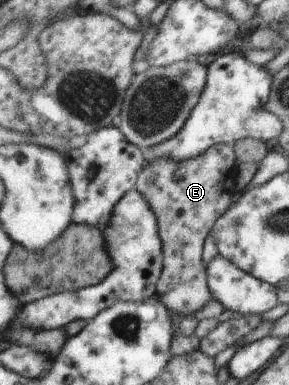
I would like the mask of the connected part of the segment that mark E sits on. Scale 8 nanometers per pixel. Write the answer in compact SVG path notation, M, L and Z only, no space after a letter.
M218 143L196 158L185 161L154 159L139 170L134 189L143 196L154 213L163 249L155 296L167 305L169 311L186 316L200 310L213 298L201 250L215 220L230 202L226 182L232 182L234 153L228 143Z

